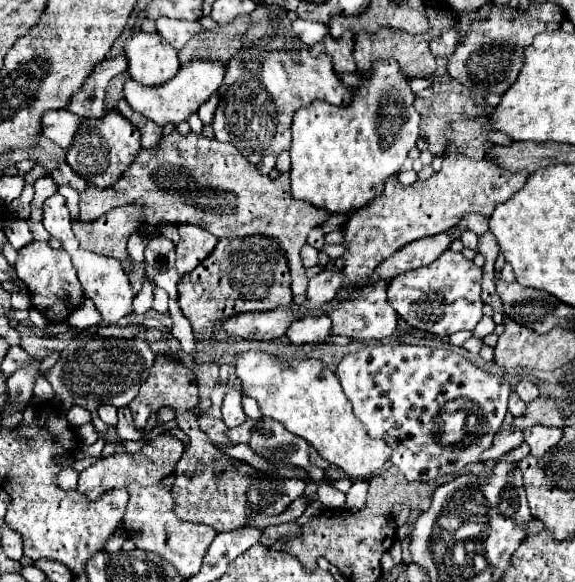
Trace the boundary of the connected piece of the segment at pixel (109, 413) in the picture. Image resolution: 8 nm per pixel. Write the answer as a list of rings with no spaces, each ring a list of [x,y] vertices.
[[[101,405],[99,407],[99,417],[101,417],[103,423],[117,425],[117,407],[113,407],[113,405]]]

